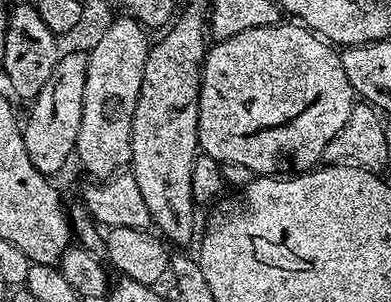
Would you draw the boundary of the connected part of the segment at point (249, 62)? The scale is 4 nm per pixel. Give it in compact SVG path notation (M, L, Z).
M278 22L259 26L251 30L243 30L243 34L235 34L226 40L216 41L206 51L201 73L201 87L197 94L197 142L200 151L212 160L216 160L219 165L245 166L249 164L249 169L254 172L256 168L274 167L284 156L289 156L289 160L297 160L297 164L306 164L309 169L312 169L322 159L324 147L339 134L339 130L347 122L354 103L354 90L347 82L347 74L343 74L341 57L335 51L334 45L322 40L317 33L310 32L308 28L297 22Z

